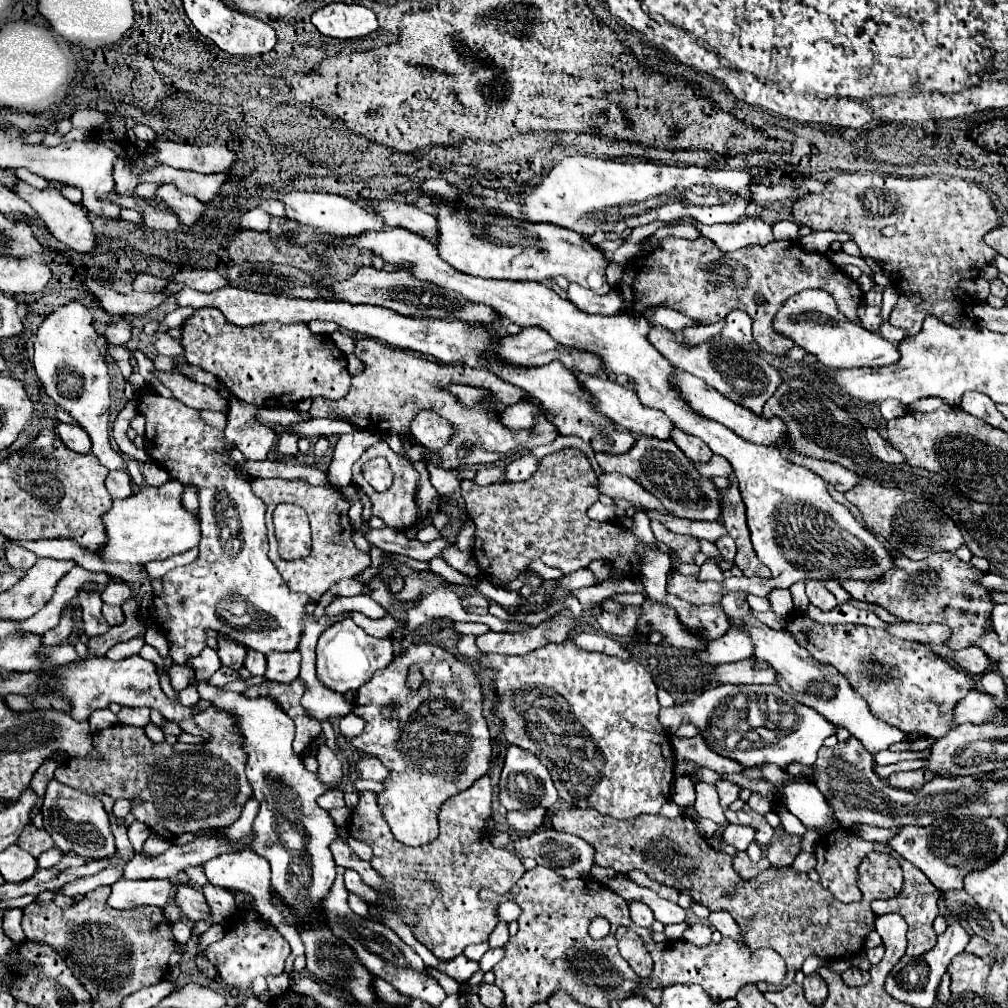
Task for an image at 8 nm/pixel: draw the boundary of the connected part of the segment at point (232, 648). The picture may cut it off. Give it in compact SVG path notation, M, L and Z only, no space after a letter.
M218 636L218 656L222 660L222 666L228 666L232 670L240 670L244 666L244 658L246 658L246 648L244 644L238 642L228 642L222 636Z

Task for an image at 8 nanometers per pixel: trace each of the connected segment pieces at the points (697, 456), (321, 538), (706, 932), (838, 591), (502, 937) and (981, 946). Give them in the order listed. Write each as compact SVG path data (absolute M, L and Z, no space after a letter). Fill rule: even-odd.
M680 428L672 432L672 440L676 442L676 446L692 460L692 462L708 462L712 458L712 450L696 436L684 434Z
M254 478L252 480L252 490L266 504L268 556L274 562L274 566L278 568L280 576L284 578L286 586L292 592L304 592L304 594L310 596L310 600L318 602L320 596L332 586L332 582L338 582L342 578L352 578L352 576L356 576L358 572L362 572L362 570L366 570L370 566L370 554L360 552L352 542L354 528L352 528L350 518L348 518L348 504L342 498L342 494L338 494L336 488L332 488L332 486L312 486L302 478L294 478L294 480L282 480L282 478L262 480L262 478ZM280 502L298 504L308 514L310 530L312 530L312 552L306 558L284 560L278 554L278 542L274 533L272 516L274 508Z
M692 924L686 932L684 932L684 940L692 942L696 946L706 946L712 941L713 930L708 924Z
M826 580L826 582L824 582L824 586L826 586L834 596L836 596L836 600L838 600L838 602L848 602L848 600L852 598L850 594L846 594L846 590L844 590L836 580Z
M498 922L496 930L490 934L488 944L492 948L498 948L498 946L504 946L504 942L508 942L508 924L506 922Z
M970 936L970 942L966 944L964 952L974 954L974 956L980 956L980 958L986 958L986 956L990 956L992 946L988 946L988 942L984 942L980 936Z

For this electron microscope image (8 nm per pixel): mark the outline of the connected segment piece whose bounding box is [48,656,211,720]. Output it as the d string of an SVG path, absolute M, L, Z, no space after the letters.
M106 656L90 658L90 660L80 660L78 664L70 662L68 666L54 668L48 672L50 674L54 672L56 678L60 678L60 682L56 682L56 686L60 686L60 690L64 690L64 698L72 698L72 716L76 720L88 720L92 710L108 708L108 704L112 704L112 702L116 702L120 706L132 706L132 708L146 706L150 710L158 710L168 720L192 718L194 710L201 712L211 705L210 702L204 700L200 700L190 707L172 702L160 688L160 676L158 676L156 666L140 656L130 656L120 662L108 660Z

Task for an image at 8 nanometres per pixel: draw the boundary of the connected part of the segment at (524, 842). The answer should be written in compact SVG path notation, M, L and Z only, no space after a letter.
M540 830L530 836L522 836L514 842L514 850L518 856L534 858L540 866L552 868L564 878L584 878L590 874L590 868L594 866L594 848L586 840L582 840L574 834L566 834L566 832Z

